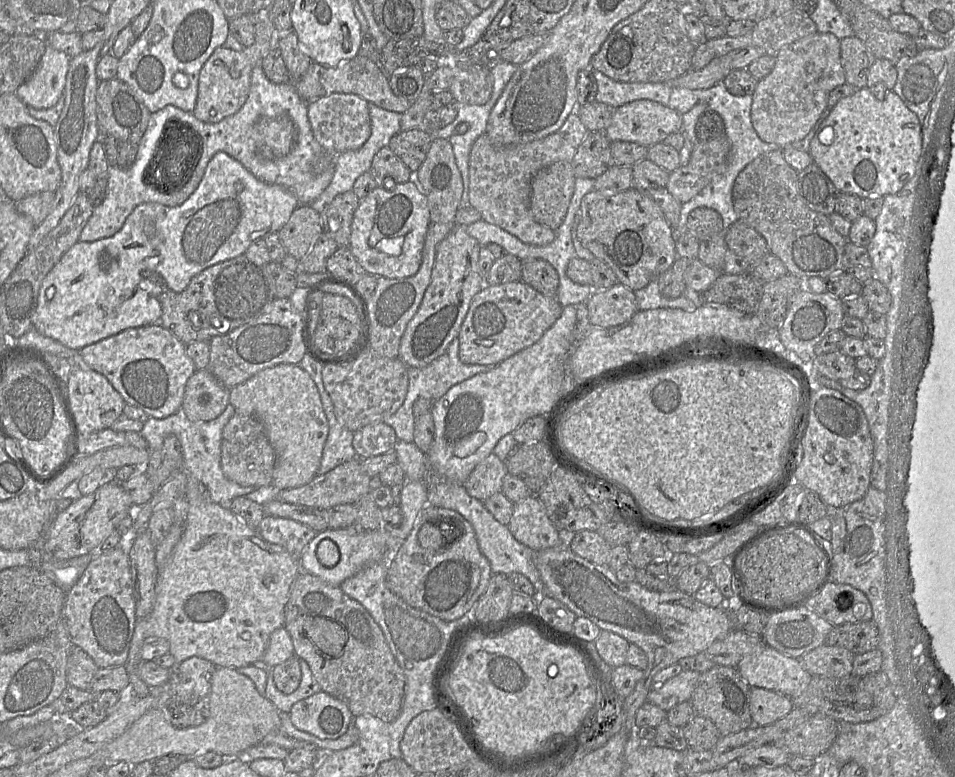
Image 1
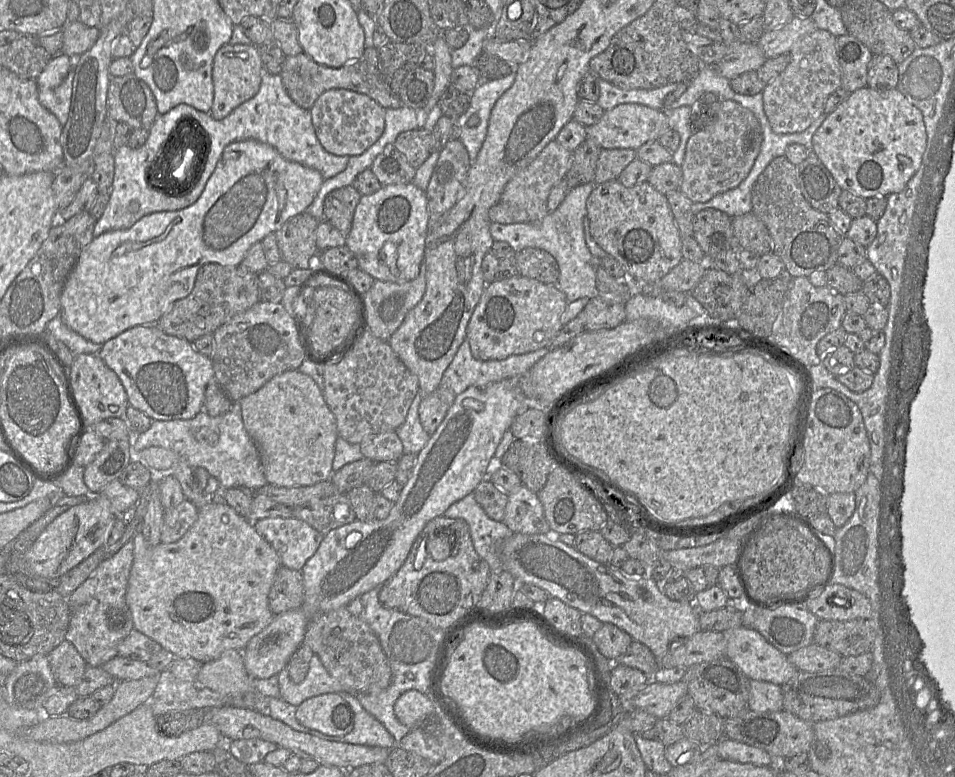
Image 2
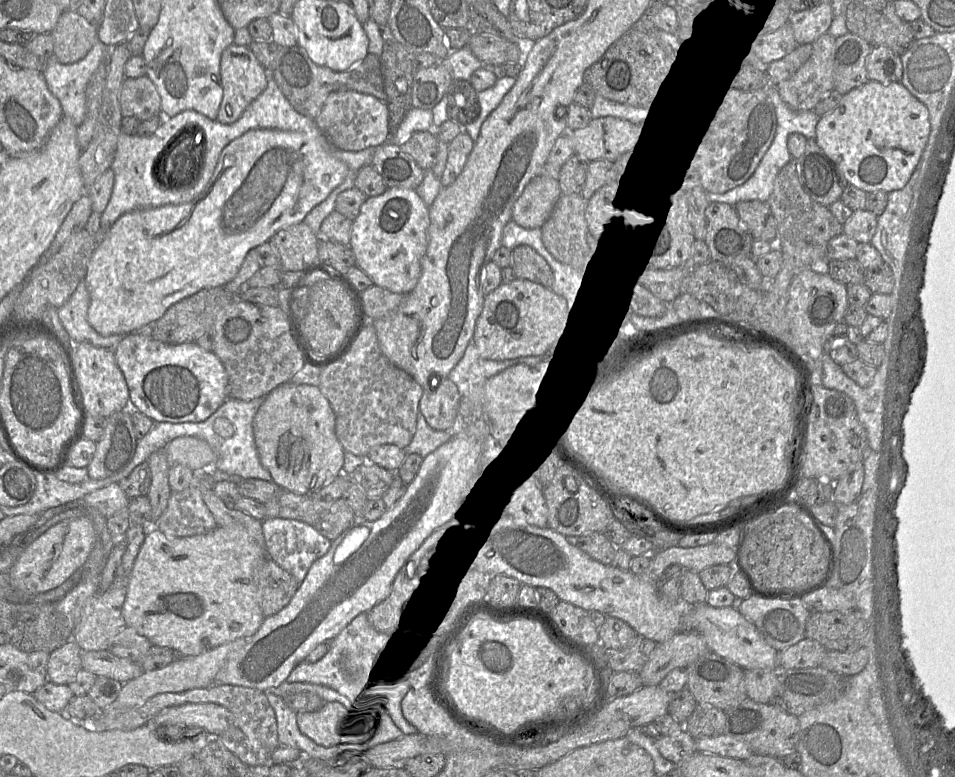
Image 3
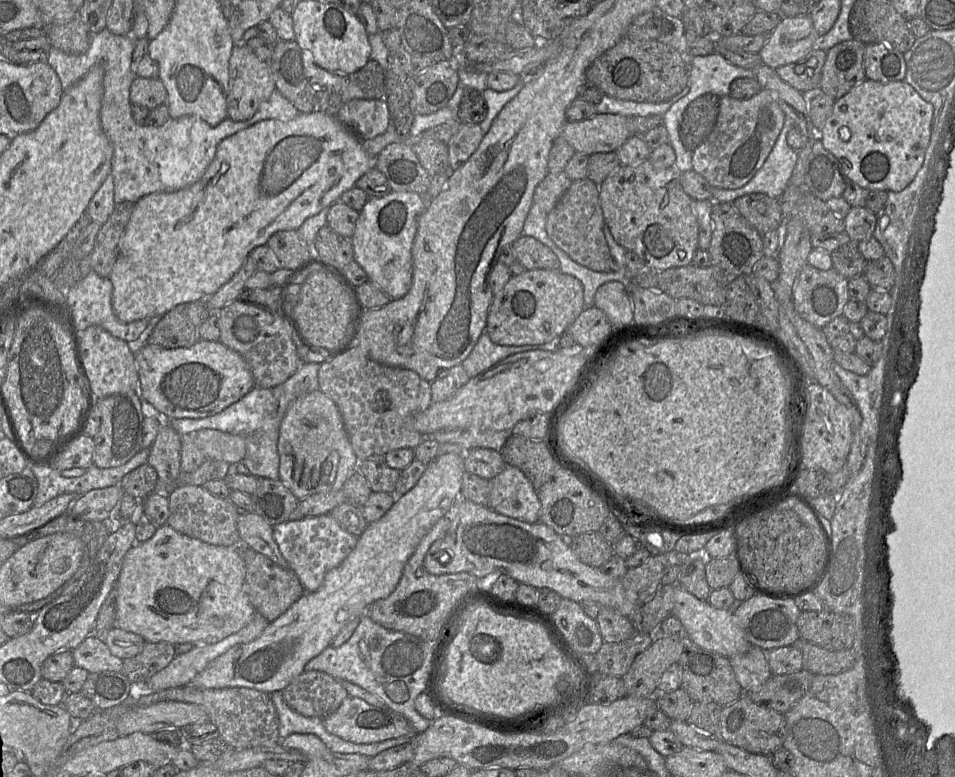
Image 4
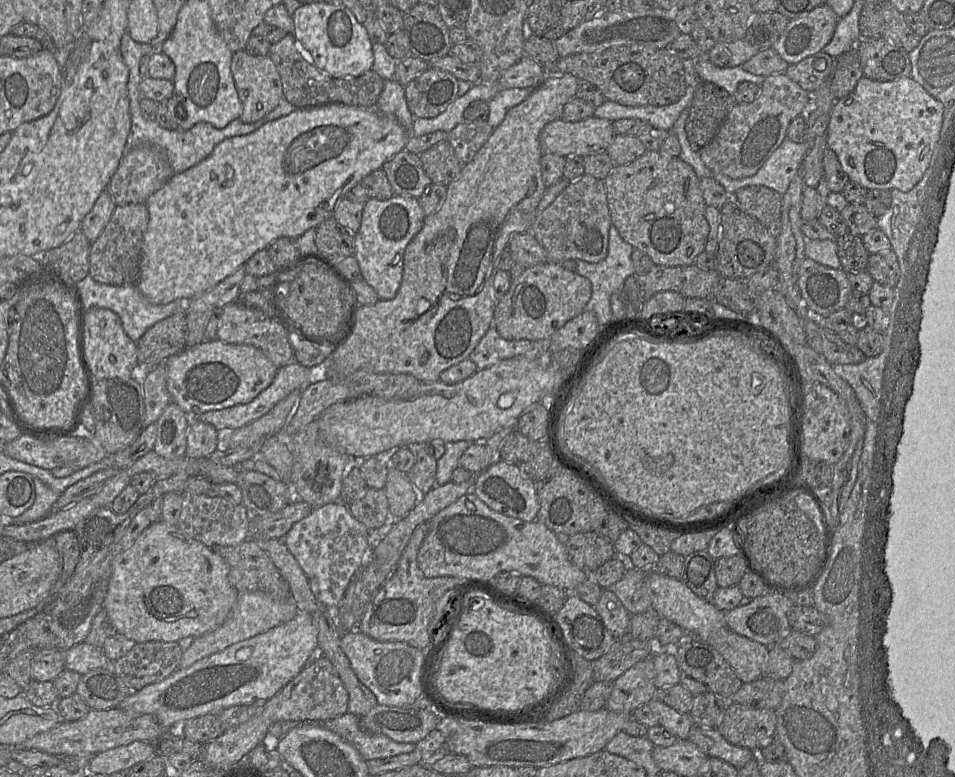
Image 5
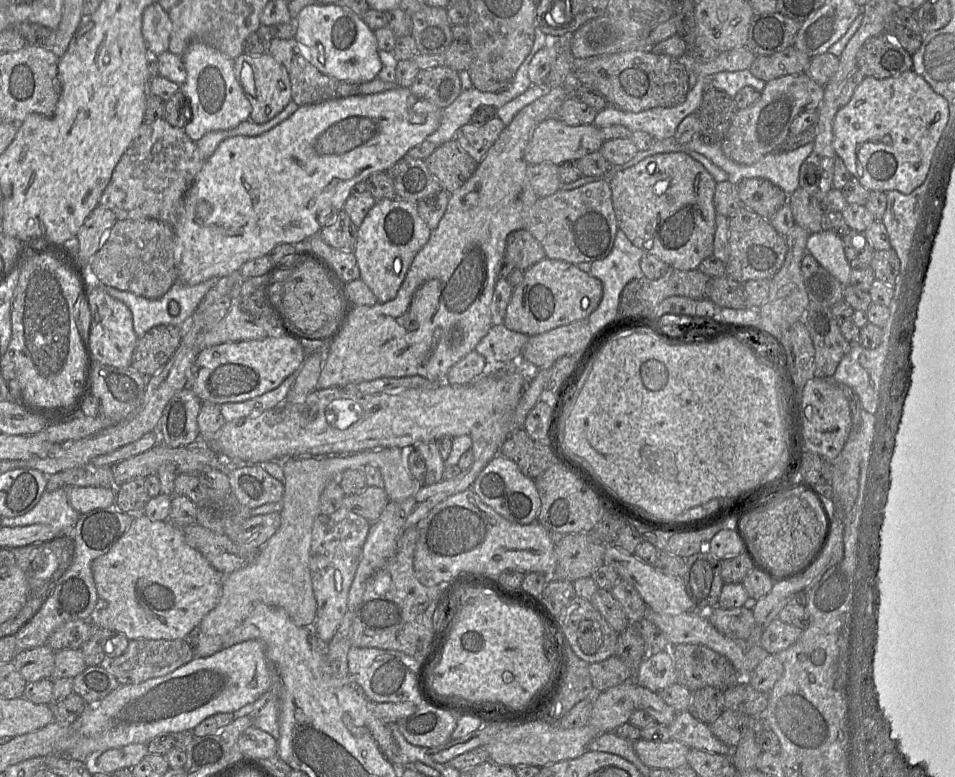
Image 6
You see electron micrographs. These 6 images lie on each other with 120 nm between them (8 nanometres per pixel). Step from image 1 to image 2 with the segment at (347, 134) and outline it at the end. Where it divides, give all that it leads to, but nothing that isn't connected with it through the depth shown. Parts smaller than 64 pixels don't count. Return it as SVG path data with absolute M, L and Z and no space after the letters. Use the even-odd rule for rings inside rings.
M330 89L318 97L310 114L316 136L327 152L337 156L358 156L382 135L385 110L367 95L347 89Z

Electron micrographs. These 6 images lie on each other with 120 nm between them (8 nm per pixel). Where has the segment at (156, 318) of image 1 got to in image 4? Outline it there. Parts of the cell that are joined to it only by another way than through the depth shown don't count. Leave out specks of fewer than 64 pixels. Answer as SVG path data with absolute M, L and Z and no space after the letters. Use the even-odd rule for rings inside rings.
M322 112L301 113L290 120L263 120L222 140L217 147L213 161L199 181L181 190L151 193L135 203L128 225L119 242L116 263L109 276L113 285L112 307L115 315L121 322L131 323L142 319L162 317L177 305L211 297L238 272L252 250L267 245L274 233L298 230L306 219L338 202L344 192L355 187L360 177L375 168L375 158L366 152L363 141L336 116Z

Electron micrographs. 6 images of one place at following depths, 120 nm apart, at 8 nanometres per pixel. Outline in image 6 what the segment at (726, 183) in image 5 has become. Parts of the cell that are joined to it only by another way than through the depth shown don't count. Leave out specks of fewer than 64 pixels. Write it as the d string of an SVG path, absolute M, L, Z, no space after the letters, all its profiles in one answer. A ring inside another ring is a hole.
M674 137L667 138L664 140L656 141L655 144L646 151L638 151L638 153L627 163L621 166L612 166L614 167L615 172L618 170L627 169L632 167L645 159L646 157L659 154L659 153L670 153L670 152L686 152L690 153L692 151L702 154L708 158L713 164L721 168L728 175L728 181L733 184L738 184L740 181L746 178L763 178L774 185L781 188L788 196L791 195L799 187L799 171L800 166L804 160L810 155L814 149L814 142L810 142L801 146L795 150L791 151L775 151L765 155L759 161L751 164L744 165L739 164L731 159L729 159L722 151L720 144L706 144L699 138L693 138L690 142L686 144L679 143Z

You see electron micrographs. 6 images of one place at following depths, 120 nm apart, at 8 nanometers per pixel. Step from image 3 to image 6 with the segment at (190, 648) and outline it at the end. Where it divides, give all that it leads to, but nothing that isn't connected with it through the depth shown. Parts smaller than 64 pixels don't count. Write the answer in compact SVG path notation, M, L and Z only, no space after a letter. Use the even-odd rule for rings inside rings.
M143 511L135 517L133 523L117 540L112 548L106 554L98 557L93 562L92 570L98 593L98 602L90 619L91 623L94 626L110 629L115 634L124 634L129 640L184 639L192 629L194 629L196 626L199 626L202 619L217 605L222 595L222 584L224 576L218 570L216 570L199 551L186 543L180 527L176 526L169 520L151 521L143 514Z

